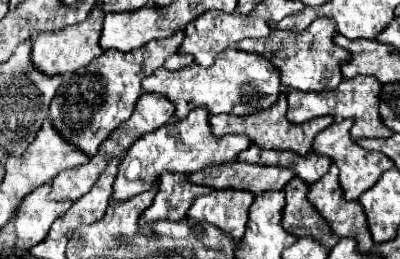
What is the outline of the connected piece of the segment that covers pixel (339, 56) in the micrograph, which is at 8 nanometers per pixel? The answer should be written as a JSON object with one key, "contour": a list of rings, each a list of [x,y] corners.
{"contour":[[[316,18],[306,30],[302,32],[286,32],[284,36],[292,36],[290,42],[284,42],[286,46],[282,46],[280,40],[266,42],[266,38],[262,40],[250,40],[250,52],[258,52],[266,58],[270,58],[274,62],[274,66],[278,66],[280,70],[280,78],[282,84],[288,88],[296,88],[296,90],[314,90],[314,92],[322,92],[322,90],[332,90],[336,88],[344,76],[342,76],[342,64],[350,60],[350,52],[336,46],[332,42],[336,34],[336,22],[330,18]]]}

